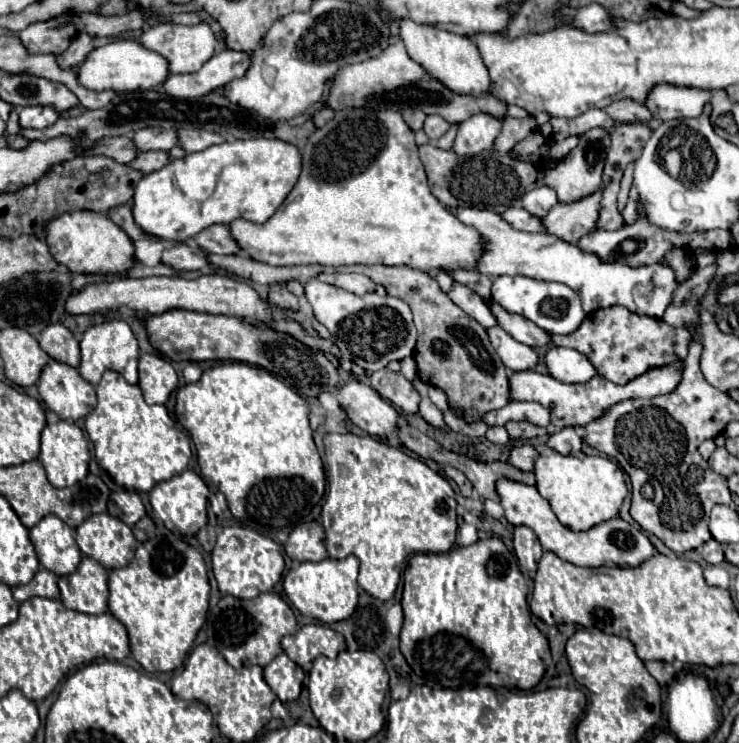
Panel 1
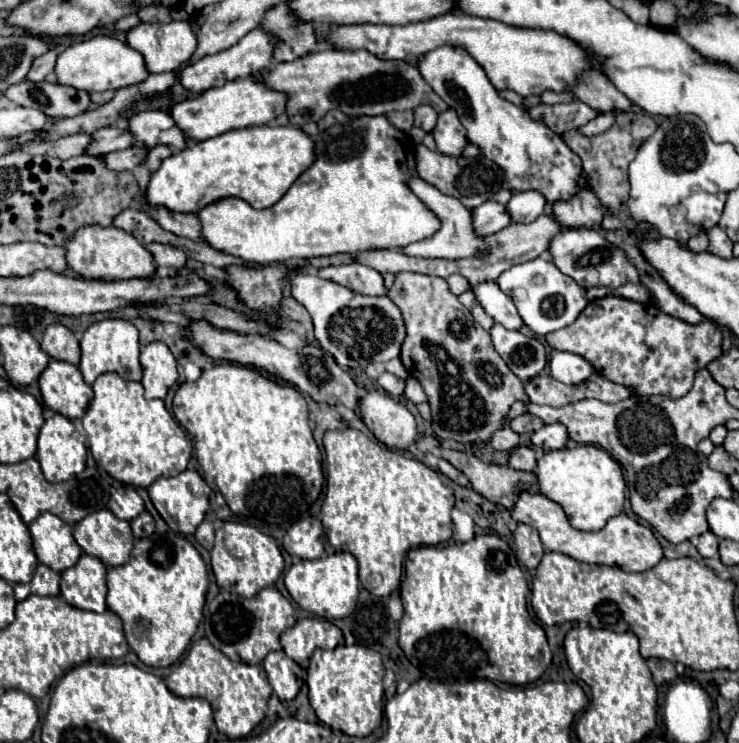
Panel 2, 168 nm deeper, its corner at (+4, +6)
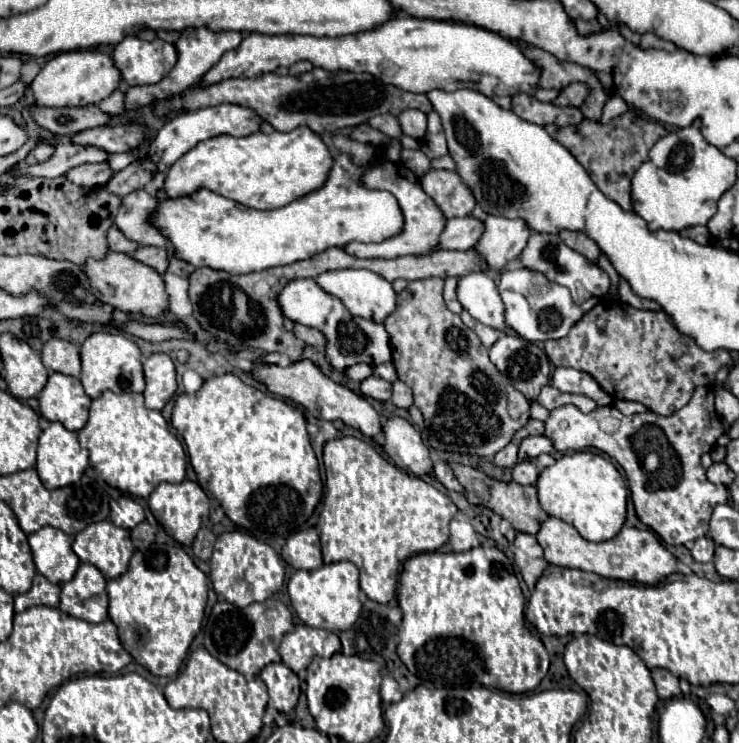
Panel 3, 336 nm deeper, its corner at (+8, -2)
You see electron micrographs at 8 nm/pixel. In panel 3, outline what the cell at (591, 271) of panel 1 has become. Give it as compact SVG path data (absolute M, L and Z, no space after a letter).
M389 161L373 171L367 171L363 175L363 183L371 189L385 189L397 197L405 217L405 227L397 237L391 237L381 243L349 243L345 247L349 255L365 259L397 259L405 255L427 255L435 251L435 243L439 243L439 231L443 231L443 223L447 223L447 219L443 219L443 211L439 211L439 207L431 203L431 197L421 189L419 179L411 169L407 169L403 163Z

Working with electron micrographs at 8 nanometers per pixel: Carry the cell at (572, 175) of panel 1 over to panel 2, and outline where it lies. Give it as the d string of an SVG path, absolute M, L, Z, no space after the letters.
M585 189L575 195L571 203L555 203L553 213L563 227L571 229L597 229L603 221L599 199L591 193L591 189Z

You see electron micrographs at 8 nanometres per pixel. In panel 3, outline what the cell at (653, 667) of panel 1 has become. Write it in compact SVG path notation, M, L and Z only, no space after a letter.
M651 669L651 677L655 681L659 699L671 699L671 697L681 695L679 679L671 671L667 671L667 669Z

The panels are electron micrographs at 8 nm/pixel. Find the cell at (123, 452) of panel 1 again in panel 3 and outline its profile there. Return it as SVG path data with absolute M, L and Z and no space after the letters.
M101 393L101 397L93 399L89 421L77 437L81 447L89 451L89 463L97 475L107 485L133 497L145 499L159 483L181 483L185 477L187 457L181 441L169 431L159 411L143 405L141 393Z

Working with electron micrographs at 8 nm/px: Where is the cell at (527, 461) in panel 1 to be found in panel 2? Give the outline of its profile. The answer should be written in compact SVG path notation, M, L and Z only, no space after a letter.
M519 445L515 451L511 451L509 467L519 469L519 471L535 471L537 461L535 461L535 451L531 447Z

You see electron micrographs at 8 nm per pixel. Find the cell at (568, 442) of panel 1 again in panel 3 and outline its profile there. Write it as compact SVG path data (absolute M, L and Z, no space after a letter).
M545 435L541 437L527 437L521 441L519 445L519 459L535 459L543 453L553 453L555 447L551 443L551 439L547 439Z

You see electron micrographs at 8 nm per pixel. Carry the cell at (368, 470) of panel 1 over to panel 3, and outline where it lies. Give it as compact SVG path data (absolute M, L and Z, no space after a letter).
M341 437L325 443L323 463L325 463L325 497L317 523L321 535L323 561L355 563L361 571L361 589L365 591L365 595L371 601L385 605L395 597L399 567L403 565L403 561L417 553L437 551L447 543L449 521L457 513L457 507L445 493L437 491L421 477L395 467L393 463L383 459L371 445L355 437Z

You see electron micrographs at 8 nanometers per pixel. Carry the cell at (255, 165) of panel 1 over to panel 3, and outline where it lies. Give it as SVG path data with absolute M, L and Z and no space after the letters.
M297 127L289 133L273 131L269 135L259 131L247 137L217 135L199 143L167 171L161 193L167 199L179 199L179 195L215 189L215 193L251 209L279 209L319 189L331 165L333 157L327 145L307 127Z

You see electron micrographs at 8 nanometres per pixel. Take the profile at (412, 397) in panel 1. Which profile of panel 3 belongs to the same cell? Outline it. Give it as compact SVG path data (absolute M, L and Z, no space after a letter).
M369 377L361 383L361 393L377 401L389 401L393 393L393 385L381 377Z

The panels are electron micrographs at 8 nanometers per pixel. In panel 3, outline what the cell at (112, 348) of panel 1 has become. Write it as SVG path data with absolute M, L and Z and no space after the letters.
M97 331L85 339L81 345L81 375L79 375L85 393L95 399L103 391L113 391L113 393L141 393L145 389L143 381L143 367L141 367L141 351L131 341L119 331Z

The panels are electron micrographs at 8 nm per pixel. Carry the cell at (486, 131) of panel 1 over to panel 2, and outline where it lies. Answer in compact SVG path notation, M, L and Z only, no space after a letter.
M451 109L439 113L437 125L435 125L435 129L431 131L431 135L435 137L437 151L443 153L443 155L459 157L461 151L463 151L463 147L467 145L463 125L459 123L455 111L451 111Z

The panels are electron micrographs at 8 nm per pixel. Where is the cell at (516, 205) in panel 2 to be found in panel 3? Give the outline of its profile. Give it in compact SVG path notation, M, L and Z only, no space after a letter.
M489 215L485 219L485 233L475 245L491 271L501 273L507 263L519 259L527 245L531 231L523 219L503 219L501 215Z

